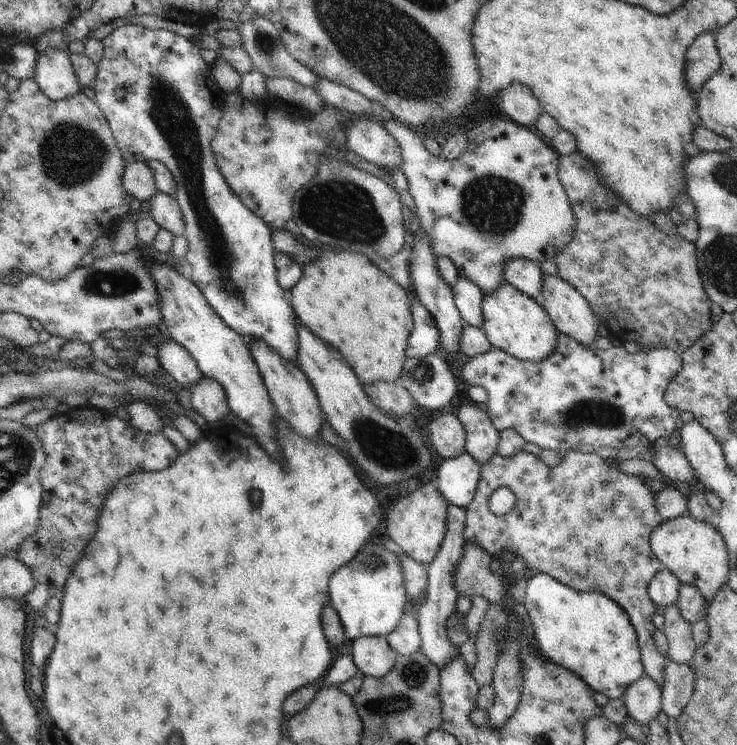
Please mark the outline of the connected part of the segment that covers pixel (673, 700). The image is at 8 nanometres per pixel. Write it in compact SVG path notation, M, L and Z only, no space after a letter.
M668 661L661 686L661 710L669 719L677 719L691 699L694 686L693 669L689 664Z

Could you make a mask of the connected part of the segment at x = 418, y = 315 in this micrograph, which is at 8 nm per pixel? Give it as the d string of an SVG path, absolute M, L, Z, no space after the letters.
M416 298L411 306L413 318L413 329L410 331L407 345L406 356L423 357L432 353L438 353L441 334L437 322L433 315L424 308L423 304Z

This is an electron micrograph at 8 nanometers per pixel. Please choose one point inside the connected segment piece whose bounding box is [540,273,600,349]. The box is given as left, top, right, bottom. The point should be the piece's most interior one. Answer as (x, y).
(569, 311)

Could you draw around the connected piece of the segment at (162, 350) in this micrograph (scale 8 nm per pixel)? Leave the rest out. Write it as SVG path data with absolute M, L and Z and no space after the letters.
M174 339L160 344L157 357L161 364L161 374L170 374L181 386L190 389L203 377L203 372L186 347Z

